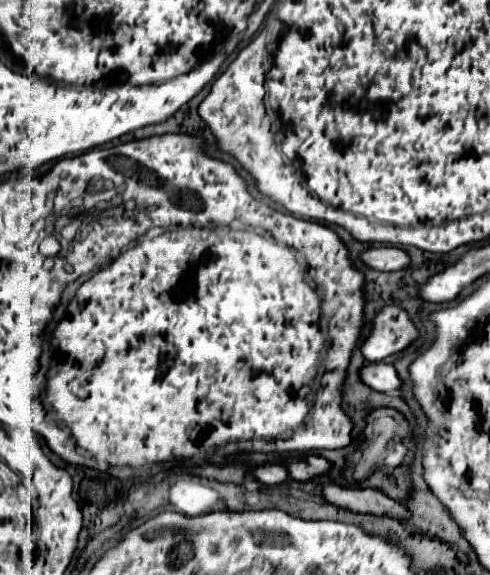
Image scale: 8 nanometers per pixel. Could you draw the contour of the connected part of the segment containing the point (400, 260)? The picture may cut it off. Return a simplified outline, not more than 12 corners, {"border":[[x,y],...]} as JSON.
{"border":[[398,247],[368,249],[362,259],[378,271],[400,271],[410,255]]}

